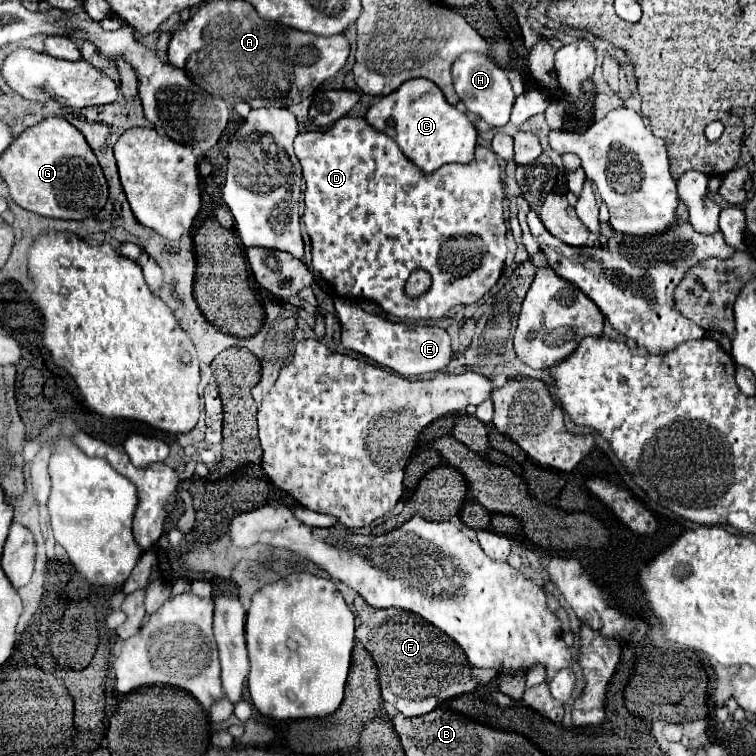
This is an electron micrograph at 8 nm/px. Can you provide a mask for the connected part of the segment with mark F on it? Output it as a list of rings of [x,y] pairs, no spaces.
[[[356,596],[354,600],[354,610],[360,618],[360,628],[356,630],[356,638],[364,644],[364,648],[372,654],[378,674],[382,674],[380,678],[380,690],[382,690],[382,698],[386,702],[390,702],[398,712],[402,712],[404,716],[420,716],[430,712],[440,700],[448,700],[466,692],[473,692],[480,686],[480,680],[474,678],[472,674],[472,666],[468,664],[464,652],[458,648],[458,644],[454,640],[450,640],[450,636],[446,636],[444,632],[440,632],[436,626],[428,624],[422,616],[416,616],[410,612],[402,612],[396,608],[388,608],[388,610],[376,610],[370,604],[366,604],[364,598]]]

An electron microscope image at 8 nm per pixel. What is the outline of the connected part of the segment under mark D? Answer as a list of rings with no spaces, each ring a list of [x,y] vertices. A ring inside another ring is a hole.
[[[344,116],[344,118],[336,120],[330,128],[298,134],[296,140],[294,140],[294,150],[296,150],[296,156],[302,164],[302,178],[306,182],[304,224],[306,224],[306,232],[310,236],[310,242],[312,242],[312,268],[314,268],[314,272],[320,274],[320,278],[332,288],[332,292],[336,296],[356,300],[356,302],[364,302],[364,300],[374,302],[382,310],[386,310],[390,316],[398,316],[403,321],[417,323],[421,320],[432,321],[444,318],[448,314],[448,310],[458,306],[458,304],[474,304],[500,278],[502,266],[506,262],[506,224],[504,224],[504,210],[502,210],[504,186],[502,186],[502,180],[500,180],[502,172],[500,172],[500,166],[498,166],[498,158],[490,148],[478,146],[476,148],[476,158],[470,164],[446,164],[446,166],[438,168],[432,174],[424,174],[414,164],[410,164],[410,160],[404,160],[398,144],[392,138],[388,138],[386,134],[374,132],[368,124],[364,124],[364,118]],[[416,268],[422,268],[422,270],[430,272],[432,286],[424,296],[412,299],[406,296],[404,284],[406,284],[410,272],[416,270]]]

